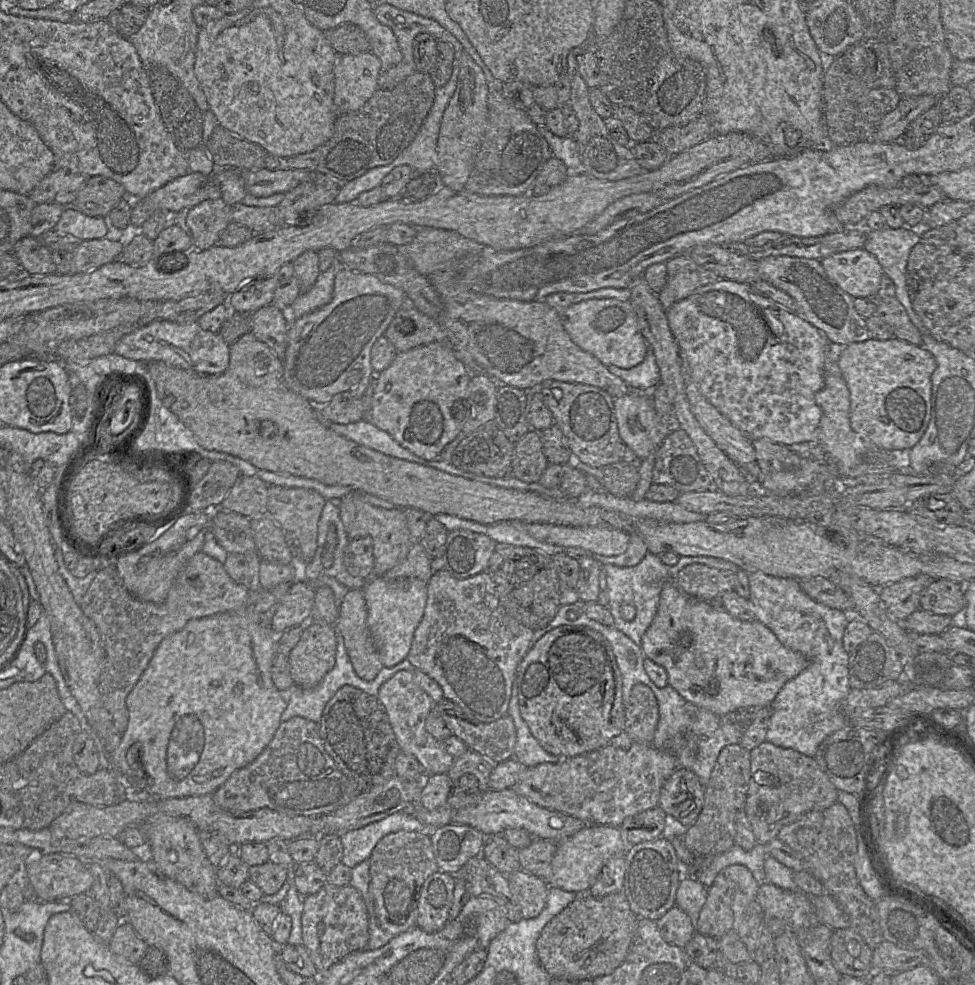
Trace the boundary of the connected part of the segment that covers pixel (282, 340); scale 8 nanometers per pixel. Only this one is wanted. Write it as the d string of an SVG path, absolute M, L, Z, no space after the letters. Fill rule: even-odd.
M272 304L250 314L250 332L281 360L286 351L288 328L283 311Z

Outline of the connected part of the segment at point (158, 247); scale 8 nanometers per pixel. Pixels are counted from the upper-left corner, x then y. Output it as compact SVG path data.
M170 223L153 241L152 259L155 264L159 264L159 259L162 259L163 255L167 255L185 257L188 263L188 253L192 249L193 242L189 233L174 223Z

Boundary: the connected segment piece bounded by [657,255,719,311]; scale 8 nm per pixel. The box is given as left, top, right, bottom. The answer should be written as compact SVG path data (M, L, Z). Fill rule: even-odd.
M677 255L666 262L667 281L657 294L666 311L676 302L690 296L701 286L716 282L718 275L697 265L687 255Z

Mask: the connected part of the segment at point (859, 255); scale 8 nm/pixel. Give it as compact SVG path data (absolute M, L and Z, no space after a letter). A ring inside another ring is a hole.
M864 248L837 252L820 260L829 278L853 298L879 291L883 269Z

